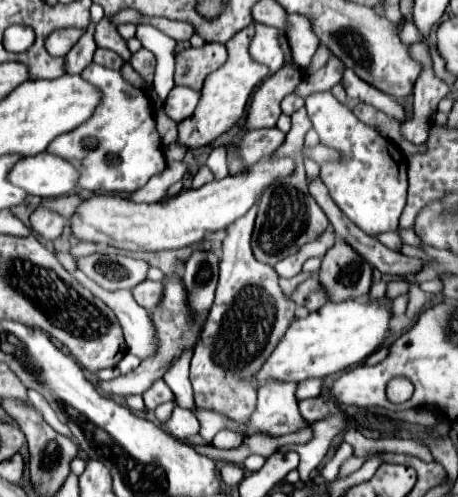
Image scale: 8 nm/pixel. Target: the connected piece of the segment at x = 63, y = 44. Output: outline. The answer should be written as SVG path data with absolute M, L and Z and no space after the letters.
M61 29L61 31L53 31L49 41L45 43L51 55L67 55L69 49L79 41L83 29Z

